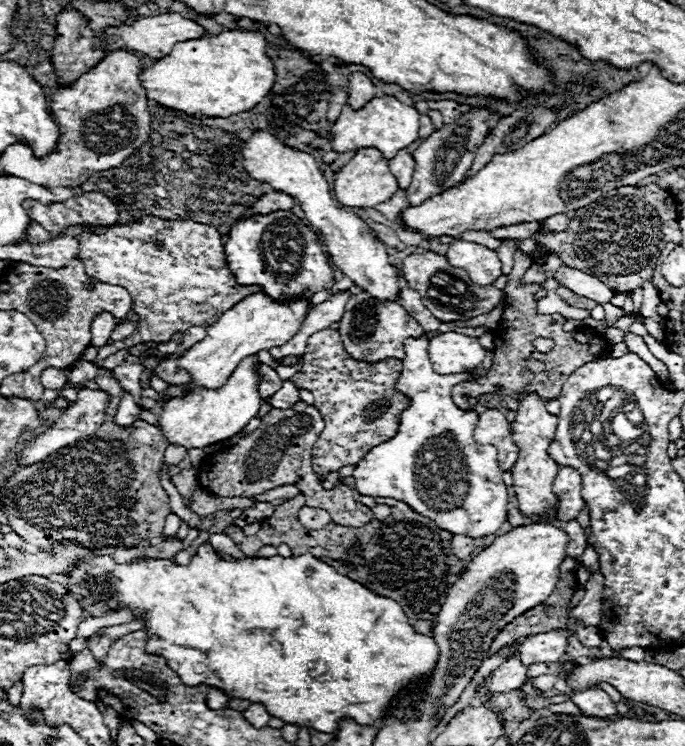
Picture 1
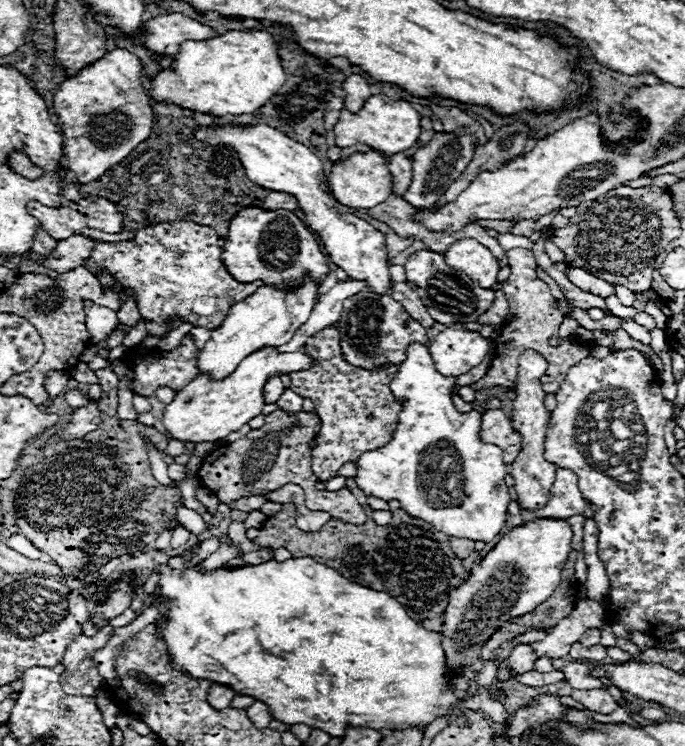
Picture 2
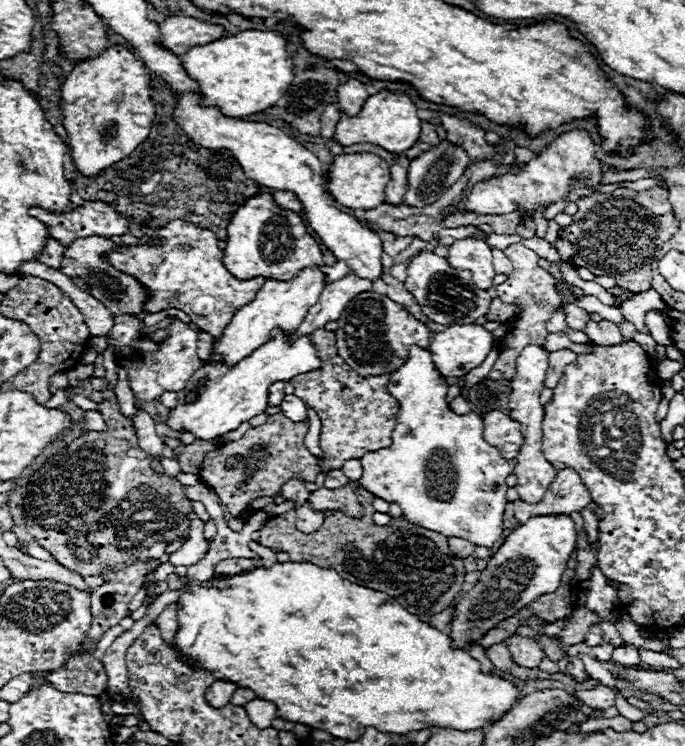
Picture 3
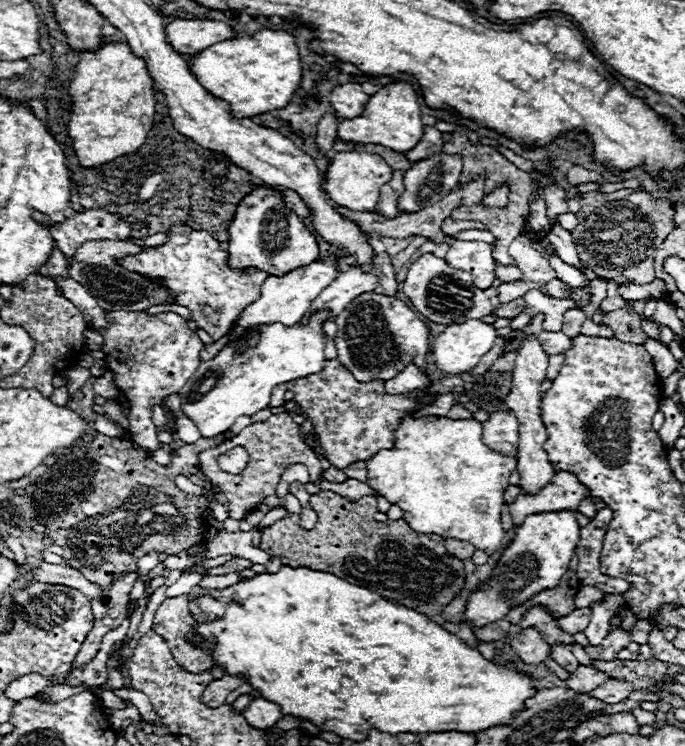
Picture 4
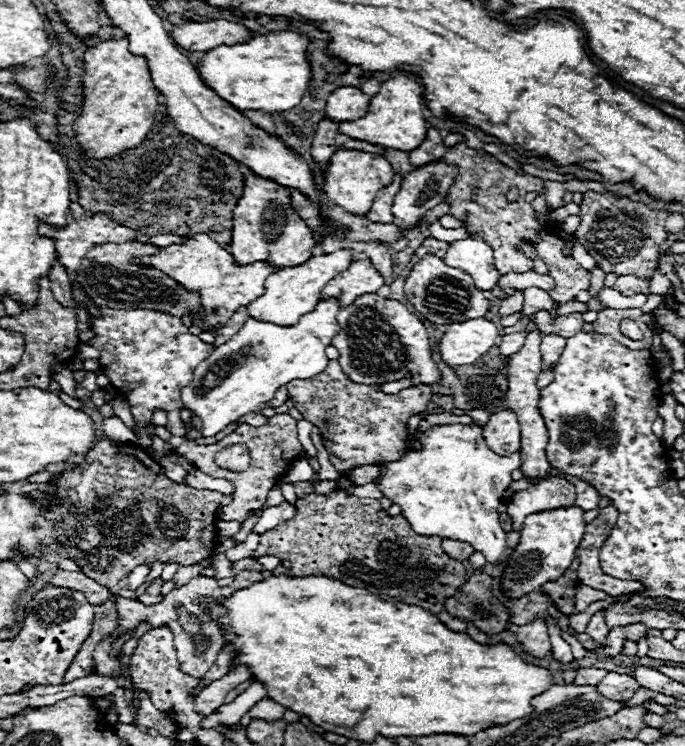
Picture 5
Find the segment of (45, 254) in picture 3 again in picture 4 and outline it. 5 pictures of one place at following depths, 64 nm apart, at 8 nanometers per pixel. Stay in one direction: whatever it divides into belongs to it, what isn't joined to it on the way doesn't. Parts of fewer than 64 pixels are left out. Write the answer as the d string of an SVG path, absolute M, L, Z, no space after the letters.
M54 246L50 258L46 260L44 272L50 276L66 276L68 278L68 266L66 266L66 258L64 254L58 250L58 246Z

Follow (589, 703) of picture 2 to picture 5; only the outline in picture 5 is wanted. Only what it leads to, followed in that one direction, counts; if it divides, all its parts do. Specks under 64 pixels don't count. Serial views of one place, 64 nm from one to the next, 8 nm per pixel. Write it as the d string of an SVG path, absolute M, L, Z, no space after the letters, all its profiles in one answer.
M608 672L606 678L598 684L598 692L610 700L616 702L624 702L628 698L634 696L634 692L638 690L638 682L632 676L624 676L624 674L616 674L616 672Z

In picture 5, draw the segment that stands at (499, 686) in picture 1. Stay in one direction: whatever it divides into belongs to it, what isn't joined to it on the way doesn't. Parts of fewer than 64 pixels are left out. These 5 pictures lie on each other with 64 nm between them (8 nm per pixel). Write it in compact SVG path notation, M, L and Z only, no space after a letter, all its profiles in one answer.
M534 620L526 626L518 626L516 638L528 656L544 658L550 654L550 640L546 632L546 624L542 620Z

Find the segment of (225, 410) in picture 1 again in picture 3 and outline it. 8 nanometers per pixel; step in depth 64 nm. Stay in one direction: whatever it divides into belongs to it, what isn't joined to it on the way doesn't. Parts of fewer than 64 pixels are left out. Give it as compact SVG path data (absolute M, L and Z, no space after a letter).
M272 330L270 340L262 348L254 350L250 356L242 358L236 366L202 366L190 378L186 388L178 392L178 404L168 412L166 426L176 432L186 430L198 440L214 440L264 412L264 408L268 406L268 386L272 382L290 380L292 376L316 370L320 366L320 358L316 356L310 336L298 338L292 346L288 342L290 338L286 338L280 330Z

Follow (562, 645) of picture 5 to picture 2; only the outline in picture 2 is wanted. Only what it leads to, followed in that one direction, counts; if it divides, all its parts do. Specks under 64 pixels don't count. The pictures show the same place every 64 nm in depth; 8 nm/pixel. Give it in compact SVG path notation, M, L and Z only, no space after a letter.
M574 660L574 662L566 664L562 672L564 672L566 680L570 682L570 686L576 690L592 690L592 688L604 688L606 690L606 684L602 684L598 678L588 676L588 664L582 660Z

